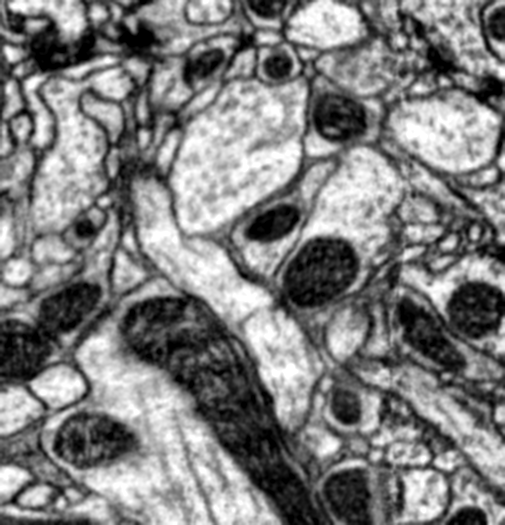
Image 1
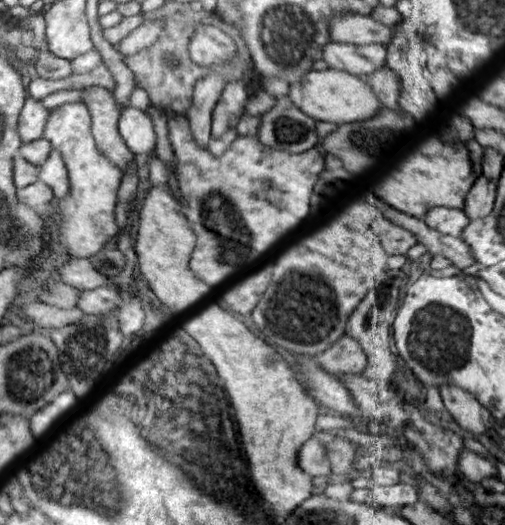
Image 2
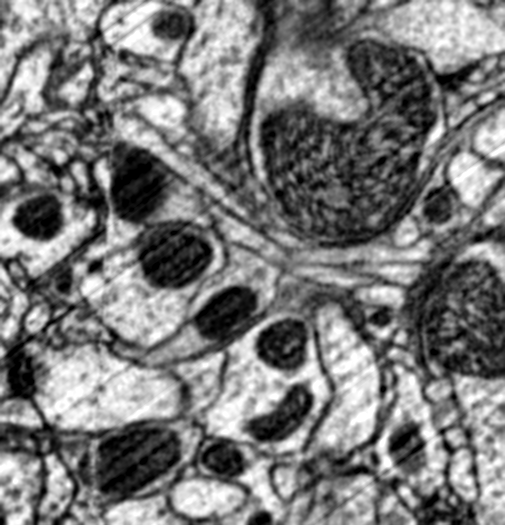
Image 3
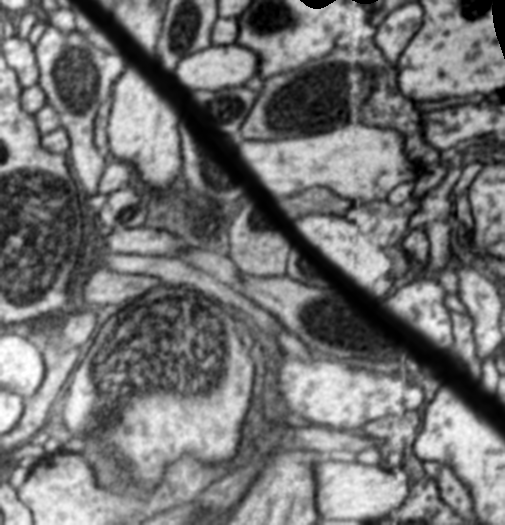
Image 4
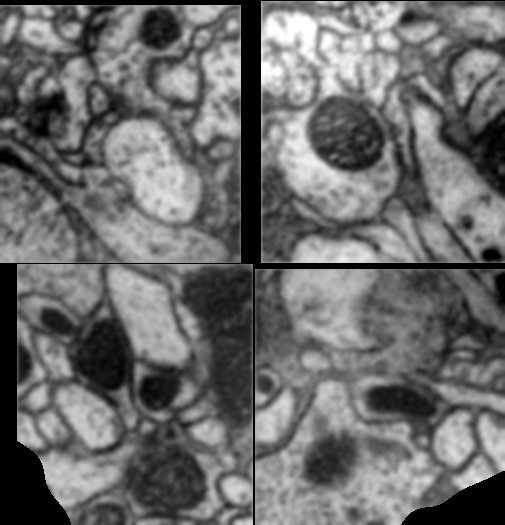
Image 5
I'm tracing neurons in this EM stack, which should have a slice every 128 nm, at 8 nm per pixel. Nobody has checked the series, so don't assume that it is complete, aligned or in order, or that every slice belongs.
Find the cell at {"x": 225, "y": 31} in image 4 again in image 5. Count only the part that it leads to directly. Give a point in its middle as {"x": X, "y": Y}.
{"x": 54, "y": 430}

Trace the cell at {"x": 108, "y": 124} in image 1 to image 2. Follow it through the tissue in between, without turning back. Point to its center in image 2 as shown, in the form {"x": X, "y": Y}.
{"x": 101, "y": 101}

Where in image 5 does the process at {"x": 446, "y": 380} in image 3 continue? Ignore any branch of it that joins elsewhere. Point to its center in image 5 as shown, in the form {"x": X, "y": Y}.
{"x": 237, "y": 489}

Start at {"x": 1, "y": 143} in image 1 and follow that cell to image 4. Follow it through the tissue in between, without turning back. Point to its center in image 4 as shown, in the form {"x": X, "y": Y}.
{"x": 47, "y": 119}

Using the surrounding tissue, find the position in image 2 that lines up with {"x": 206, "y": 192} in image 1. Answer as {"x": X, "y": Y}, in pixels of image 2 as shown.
{"x": 223, "y": 255}

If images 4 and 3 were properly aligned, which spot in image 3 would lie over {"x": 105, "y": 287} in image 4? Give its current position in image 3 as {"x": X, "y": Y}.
{"x": 390, "y": 253}

